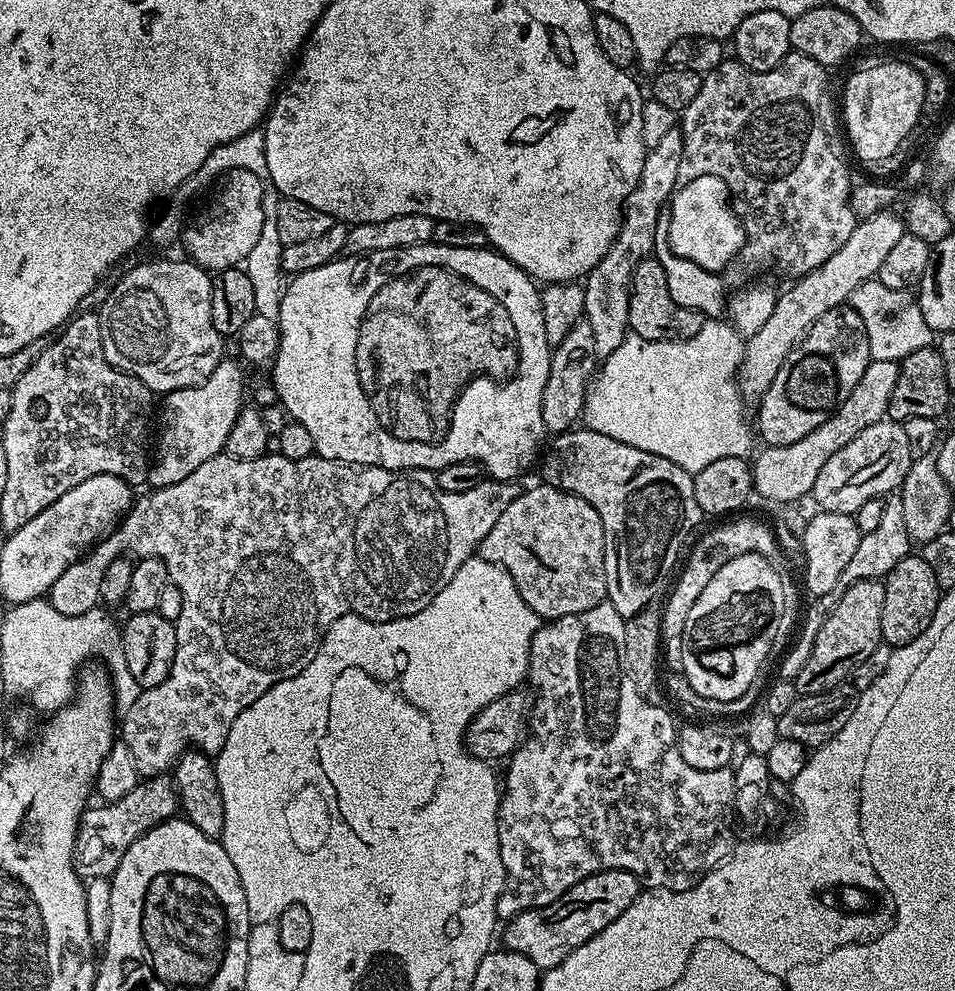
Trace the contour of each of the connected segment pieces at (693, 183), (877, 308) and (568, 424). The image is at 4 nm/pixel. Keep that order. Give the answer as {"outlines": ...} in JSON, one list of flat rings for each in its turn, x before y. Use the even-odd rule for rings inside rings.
{"outlines":[[[688,180,688,184,676,186,676,189,672,191,670,203,666,208,668,248,674,250,674,258,682,258,682,262,696,266,698,270,707,270,710,274,726,274,734,268,732,262,736,262,734,256,730,256,730,260,720,264,722,256,714,254,714,252,718,252,718,250,714,250,714,236,728,236,728,214,724,212,722,200,718,198,718,188,720,188,720,182,716,182,716,180]],[[873,278,858,286,858,290,854,290,850,306,864,320,873,360,899,362,914,354,914,350,922,350,933,343,932,328,926,326,926,318,922,318,919,299,911,291,891,288,878,278]],[[586,322,574,325,570,334,555,345,550,358,550,378,542,392,542,422,545,433,559,434,577,427,584,414,584,401,589,397,590,385,598,371,598,357,594,346,594,330]]]}

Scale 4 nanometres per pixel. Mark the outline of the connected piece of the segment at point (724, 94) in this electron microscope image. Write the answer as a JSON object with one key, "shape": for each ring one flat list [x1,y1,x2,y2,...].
{"shape":[[792,52,780,63,774,70,766,70,765,72,755,72,750,70,745,64,741,64,735,58,725,58,714,70,703,73,698,95,694,97,694,102,690,102,690,106,686,106,682,113,682,131,684,138,690,138,692,142,692,122,696,124,694,128,694,142,712,142,712,148,724,148,722,142,728,138,734,144,740,142,738,154,744,152,746,154,746,162,752,164,752,168,756,168,756,186,762,186,762,202,766,202,766,226,764,226,764,240,772,246,772,254,776,256,776,261,770,263,764,258,760,258,764,262,764,269,775,269,775,271,785,272,791,278,799,278,806,275,810,270,814,270,818,266,822,266,822,262,826,262,826,258,830,258,830,254,838,254,838,250,842,250,842,246,846,246,846,238,850,238,850,234,854,234,858,223,858,217,852,209,852,189,854,187,854,179,852,180,852,172,848,169,848,164,844,159,849,159,850,152,846,147,846,137,842,131,842,116,838,111,838,100,832,97,832,84,828,81,830,76,829,69,824,65,814,62,814,58,806,58,801,52]]}

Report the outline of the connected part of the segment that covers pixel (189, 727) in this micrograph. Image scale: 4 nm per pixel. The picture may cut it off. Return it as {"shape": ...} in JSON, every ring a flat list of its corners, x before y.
{"shape":[[221,454,210,458,210,462,202,462,202,466,198,466,194,474,182,478,182,482,149,491,150,494,145,500,137,499,115,530,109,532,95,547,85,552,62,573,62,578,54,582,52,591,46,599,52,603,54,610,59,610,61,614,86,614,91,608,97,607,100,600,100,583,104,581,110,562,125,554,132,558,157,556,162,562,166,562,168,579,171,584,178,586,182,594,182,612,175,622,177,652,173,668,160,686,141,691,138,702,134,702,134,706,130,706,130,710,122,716,122,742,130,746,130,754,134,757,139,775,144,778,162,776,175,765,183,752,220,752,226,742,226,734,230,734,230,726,234,726,234,718,238,718,238,714,242,714,246,706,258,702,258,698,262,698,266,690,303,670,314,658,318,646,324,640,326,630,330,630,330,626,340,616,353,612,355,616,367,620,397,620,410,614,418,614,418,610,426,610,426,606,430,606,430,602,434,602,437,594,448,585,450,578,454,578,458,566,462,566,462,562,466,562,479,549,486,534,490,534,494,522,502,518,502,510,506,510,506,506,510,506,510,502,514,502,514,498,520,495,522,488,518,485,519,483,507,480,486,478,478,486,474,486,474,490,450,494,450,490,442,490,442,486,438,486,436,472,426,468,390,470,377,468,374,464,347,464,341,460,322,458,315,454,301,460,291,460,279,454,265,454,253,460]]}

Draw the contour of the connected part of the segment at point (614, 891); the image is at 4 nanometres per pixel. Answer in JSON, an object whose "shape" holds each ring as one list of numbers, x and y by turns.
{"shape":[[611,868,598,874,590,874,582,878,582,882,570,886,570,890,566,890,562,898,550,902,550,906,531,908,507,921,502,928,503,947,509,948,514,954,526,954,526,958,530,958,530,962,534,962,534,966,541,970,558,966,558,962,562,962,574,949,582,946,582,942,590,942,594,934,606,930,610,922,614,922,619,916,627,917,633,911,635,899,640,896,641,891,640,879,626,870]]}

